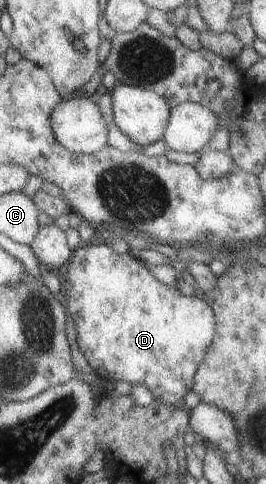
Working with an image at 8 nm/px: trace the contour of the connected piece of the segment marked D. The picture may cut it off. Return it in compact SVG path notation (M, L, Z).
M107 243L80 245L63 271L66 276L66 308L74 321L77 343L99 379L102 382L110 378L134 385L139 383L152 390L157 401L185 406L198 368L214 342L217 317L211 305L196 293L185 296L175 285L163 284L149 271L149 262L130 253L119 253Z

